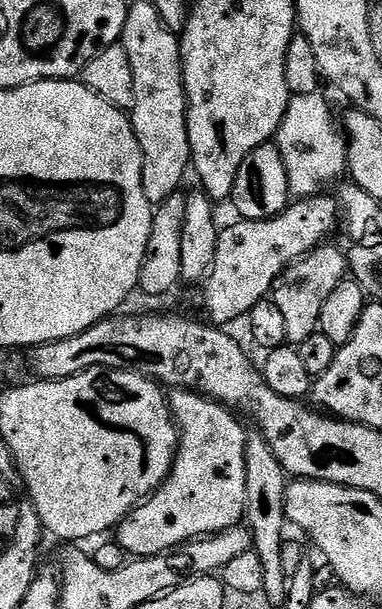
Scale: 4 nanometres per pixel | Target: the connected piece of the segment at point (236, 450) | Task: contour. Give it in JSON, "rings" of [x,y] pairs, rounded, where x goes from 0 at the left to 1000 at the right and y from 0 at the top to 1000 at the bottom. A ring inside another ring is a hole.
{"rings":[[[463,637],[440,649],[442,675],[453,678],[453,691],[469,708],[463,721],[463,747],[453,757],[453,767],[445,768],[442,778],[432,785],[432,791],[401,811],[390,813],[366,831],[359,831],[322,856],[301,865],[301,888],[327,901],[330,911],[348,916],[393,916],[408,910],[427,910],[445,903],[461,903],[466,897],[476,897],[508,883],[531,883],[552,877],[571,877],[607,864],[634,862],[641,849],[641,836],[647,834],[647,749],[641,747],[641,716],[644,701],[631,701],[631,693],[618,686],[613,675],[602,668],[560,660],[558,655],[537,652],[534,647],[513,644],[487,644],[482,639]]]}

